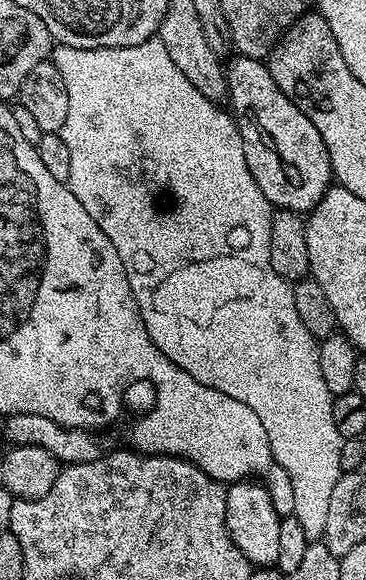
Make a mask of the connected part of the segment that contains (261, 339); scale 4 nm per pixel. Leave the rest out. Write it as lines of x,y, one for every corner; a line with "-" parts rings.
157,36
149,38
135,46
124,48
108,48
107,50
77,50
71,46
55,45
52,50
52,61
59,69
67,85
68,116
61,131
64,144
68,144
68,153
72,159
69,187
84,204
84,209
96,224
100,224
100,232
112,240
112,248
120,256
126,269
128,284
132,288
132,296
140,308
140,316
146,325
148,336
164,356
172,364
176,364
192,380
216,388
216,392
224,392
224,396
232,396
232,400
240,400
240,404
248,404
256,416
260,416
260,424
264,424
264,432
268,432
268,444
272,448
274,464
279,470
292,476
292,493
296,495
294,505
296,517
310,542
321,542
324,539
324,524
328,524
328,503
326,490
336,488
340,477
338,468
338,448
340,439
336,426
326,426
326,401
331,394
318,394
318,377
320,362
310,362
310,345
316,340
306,332
304,324
296,316
296,304
290,301
291,287
275,278
268,269
268,240
272,232
272,207
269,200
260,192
256,180
252,180
252,172
248,172
248,160
244,156
244,144
238,131
238,123
219,103
208,100
196,92
196,88
172,64
164,44

